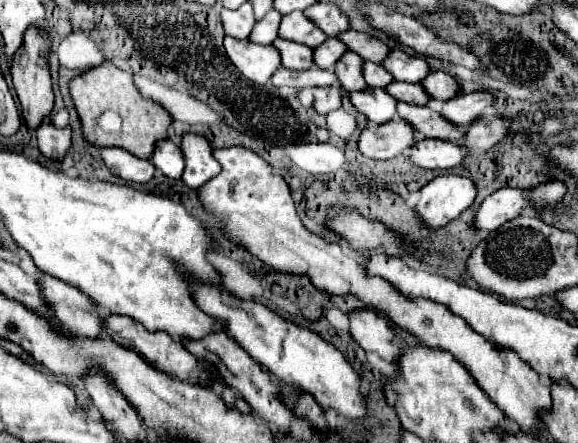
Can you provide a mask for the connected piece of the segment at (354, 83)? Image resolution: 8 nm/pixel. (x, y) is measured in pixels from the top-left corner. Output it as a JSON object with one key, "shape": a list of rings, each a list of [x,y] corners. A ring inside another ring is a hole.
{"shape":[[[347,51],[337,63],[335,63],[335,75],[345,91],[363,91],[367,85],[363,83],[363,59],[359,59],[355,53]]]}

